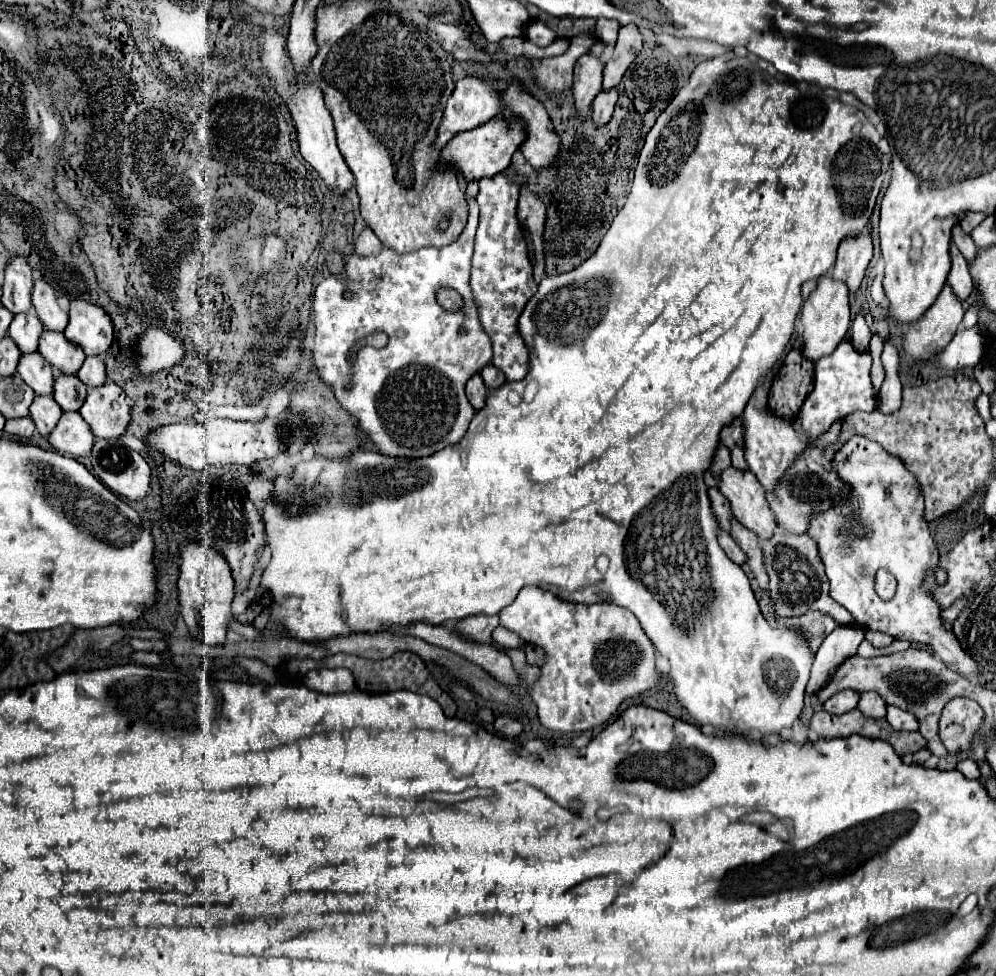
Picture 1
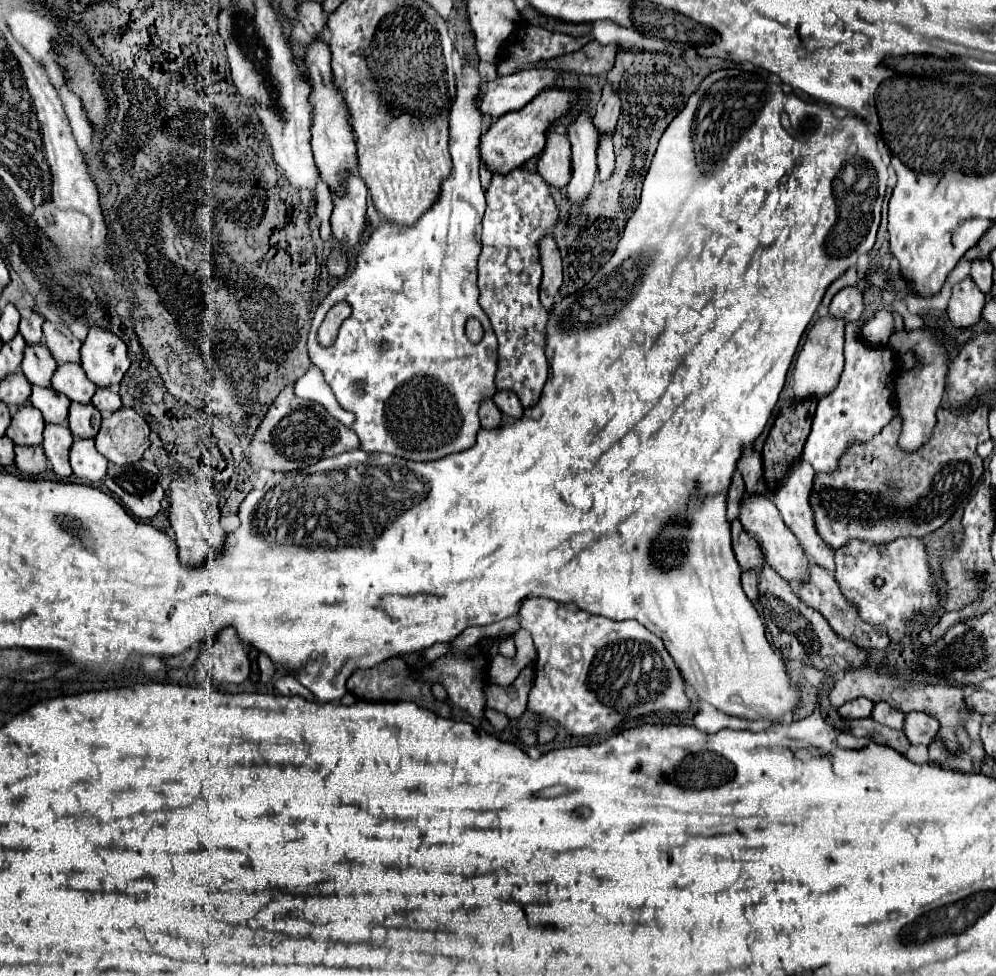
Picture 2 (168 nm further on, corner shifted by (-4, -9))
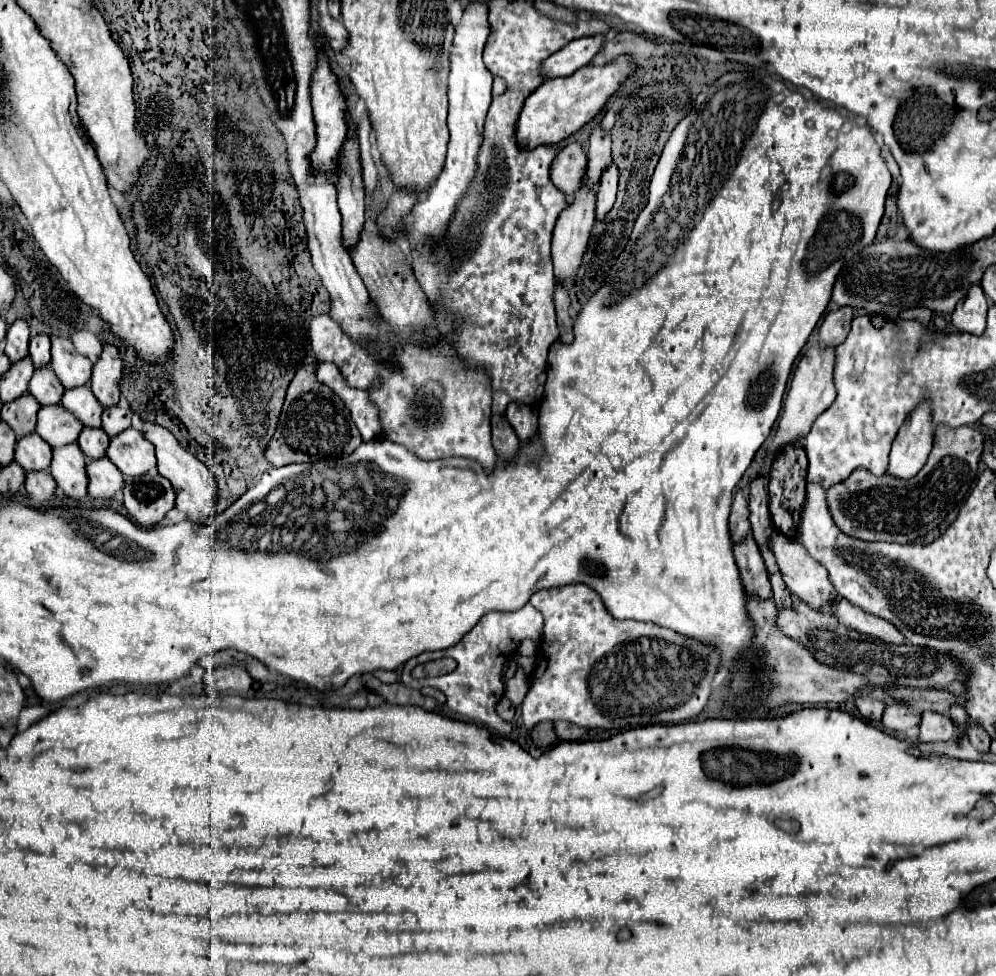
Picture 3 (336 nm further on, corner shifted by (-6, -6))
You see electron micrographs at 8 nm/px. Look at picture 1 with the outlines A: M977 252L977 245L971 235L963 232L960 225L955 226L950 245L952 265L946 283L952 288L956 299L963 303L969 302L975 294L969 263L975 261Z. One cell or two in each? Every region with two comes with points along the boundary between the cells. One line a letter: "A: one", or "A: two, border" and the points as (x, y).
A: two, border (952, 243), (955, 244), (968, 263)

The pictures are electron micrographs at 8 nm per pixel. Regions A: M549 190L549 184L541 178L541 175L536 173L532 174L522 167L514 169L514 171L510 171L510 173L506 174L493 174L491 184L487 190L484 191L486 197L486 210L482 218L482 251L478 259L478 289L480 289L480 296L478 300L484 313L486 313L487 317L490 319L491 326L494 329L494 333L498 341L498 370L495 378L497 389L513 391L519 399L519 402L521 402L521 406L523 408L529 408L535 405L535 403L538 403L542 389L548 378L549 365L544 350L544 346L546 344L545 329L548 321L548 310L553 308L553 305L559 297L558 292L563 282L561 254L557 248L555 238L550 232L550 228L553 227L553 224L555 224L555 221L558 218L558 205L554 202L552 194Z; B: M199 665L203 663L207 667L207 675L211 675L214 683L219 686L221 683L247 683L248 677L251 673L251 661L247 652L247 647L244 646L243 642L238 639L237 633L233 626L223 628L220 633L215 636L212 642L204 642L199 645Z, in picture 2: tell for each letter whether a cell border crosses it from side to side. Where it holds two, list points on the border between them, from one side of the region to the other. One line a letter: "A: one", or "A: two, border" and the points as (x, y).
A: two, border (550, 233), (546, 234), (537, 243), (541, 265), (539, 299), (540, 303), (548, 309)
B: one

